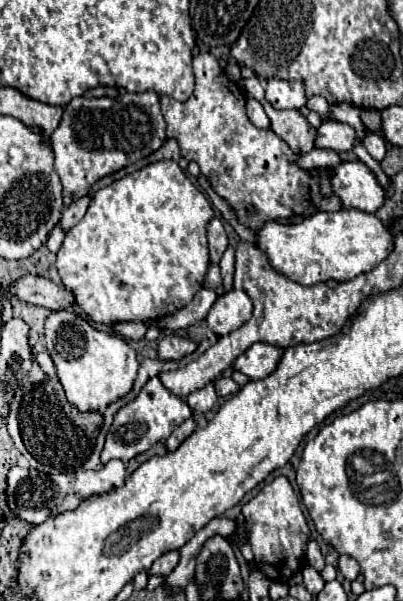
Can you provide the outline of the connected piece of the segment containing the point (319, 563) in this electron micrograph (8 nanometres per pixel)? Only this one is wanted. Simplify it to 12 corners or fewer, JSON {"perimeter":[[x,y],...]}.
{"perimeter":[[317,541],[307,545],[307,561],[319,573],[325,569]]}

